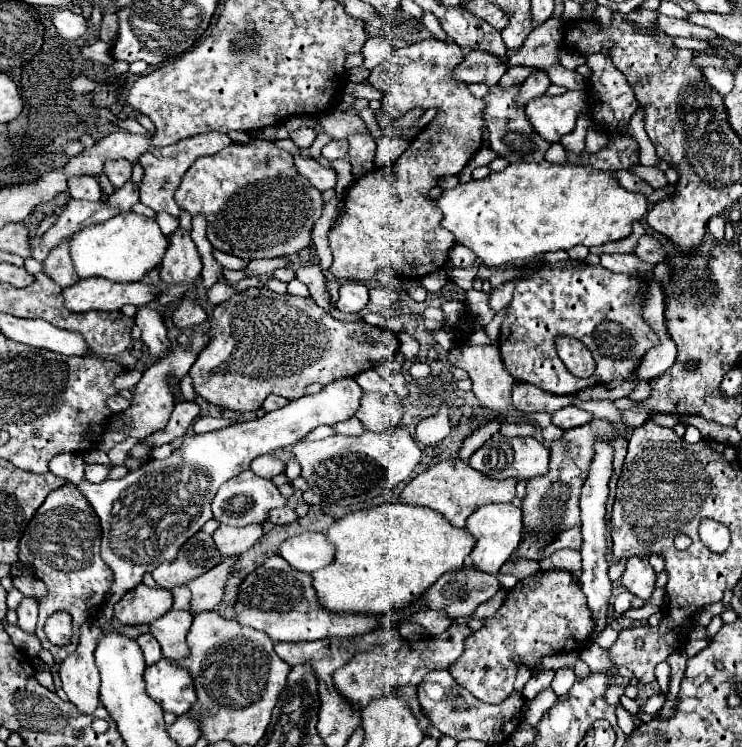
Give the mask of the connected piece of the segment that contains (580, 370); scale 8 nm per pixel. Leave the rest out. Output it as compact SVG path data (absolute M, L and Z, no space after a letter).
M558 340L558 354L574 376L586 378L594 372L594 358L584 344L578 344L578 340Z

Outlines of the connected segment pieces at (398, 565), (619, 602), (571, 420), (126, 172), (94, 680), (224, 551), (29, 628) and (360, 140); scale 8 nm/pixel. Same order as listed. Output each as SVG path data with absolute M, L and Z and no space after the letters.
M392 502L358 510L336 520L328 532L328 540L336 546L336 558L330 566L312 574L320 604L332 612L366 612L382 616L396 608L408 608L422 592L426 592L442 574L460 570L474 548L474 536L466 528L452 526L440 512L406 502Z
M618 592L616 596L614 596L614 612L616 612L616 616L622 616L626 610L630 610L630 600L632 600L634 596L630 596L630 592Z
M566 406L566 408L560 408L552 414L552 422L562 428L562 430L572 430L572 428L578 428L578 426L584 426L588 422L592 422L592 414L586 412L586 410L580 410L576 406Z
M128 160L110 162L110 164L104 168L104 174L106 174L108 180L114 184L114 188L120 188L124 182L130 180L130 176L132 176L132 164L130 164Z
M88 620L82 626L80 644L76 652L60 664L62 690L82 714L92 714L100 706L98 696L100 676L94 664L94 648L98 638L100 638L98 624L94 620Z
M220 524L218 530L212 534L216 548L224 558L238 556L246 550L250 550L262 536L262 526L246 526L246 528L234 528L228 524Z
M24 598L16 608L16 612L18 612L18 626L26 632L34 632L38 618L38 602L34 598Z
M354 134L348 138L348 142L350 142L348 162L352 164L352 176L358 180L360 176L374 170L376 142L370 134Z

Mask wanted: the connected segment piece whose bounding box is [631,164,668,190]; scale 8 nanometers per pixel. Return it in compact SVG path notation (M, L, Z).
M639 164L638 166L635 166L631 172L645 180L655 190L664 188L666 185L668 185L664 172L655 167L646 167Z

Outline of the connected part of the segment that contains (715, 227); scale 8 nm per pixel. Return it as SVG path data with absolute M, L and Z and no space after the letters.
M721 216L711 218L707 224L710 233L718 241L724 238L725 225L726 221Z

